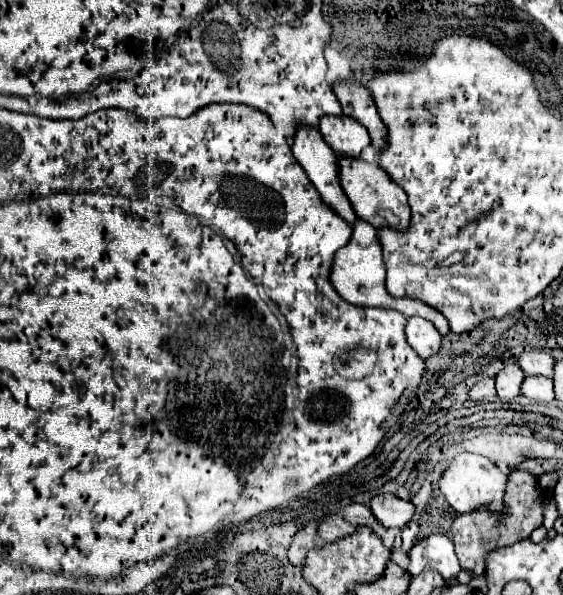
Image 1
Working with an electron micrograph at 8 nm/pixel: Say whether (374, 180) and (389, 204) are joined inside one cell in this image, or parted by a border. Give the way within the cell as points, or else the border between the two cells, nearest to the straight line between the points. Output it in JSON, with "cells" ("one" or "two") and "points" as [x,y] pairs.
{"cells":"one","points":[[381,181]]}

